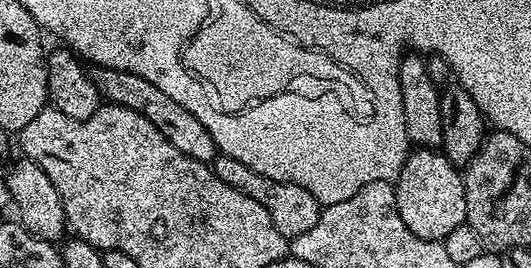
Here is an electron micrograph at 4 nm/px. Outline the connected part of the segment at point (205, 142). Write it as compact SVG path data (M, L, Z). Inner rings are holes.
M103 67L93 68L91 74L92 82L98 87L101 98L105 102L121 105L130 111L138 111L138 115L150 119L150 123L154 123L154 127L158 127L158 131L162 131L164 138L174 143L174 147L178 147L182 155L205 163L215 162L218 150L210 131L206 131L202 123L198 123L198 115L190 115L190 111L186 111L182 103L174 103L174 99L170 99L166 91L158 91L155 80L147 81L130 71Z

